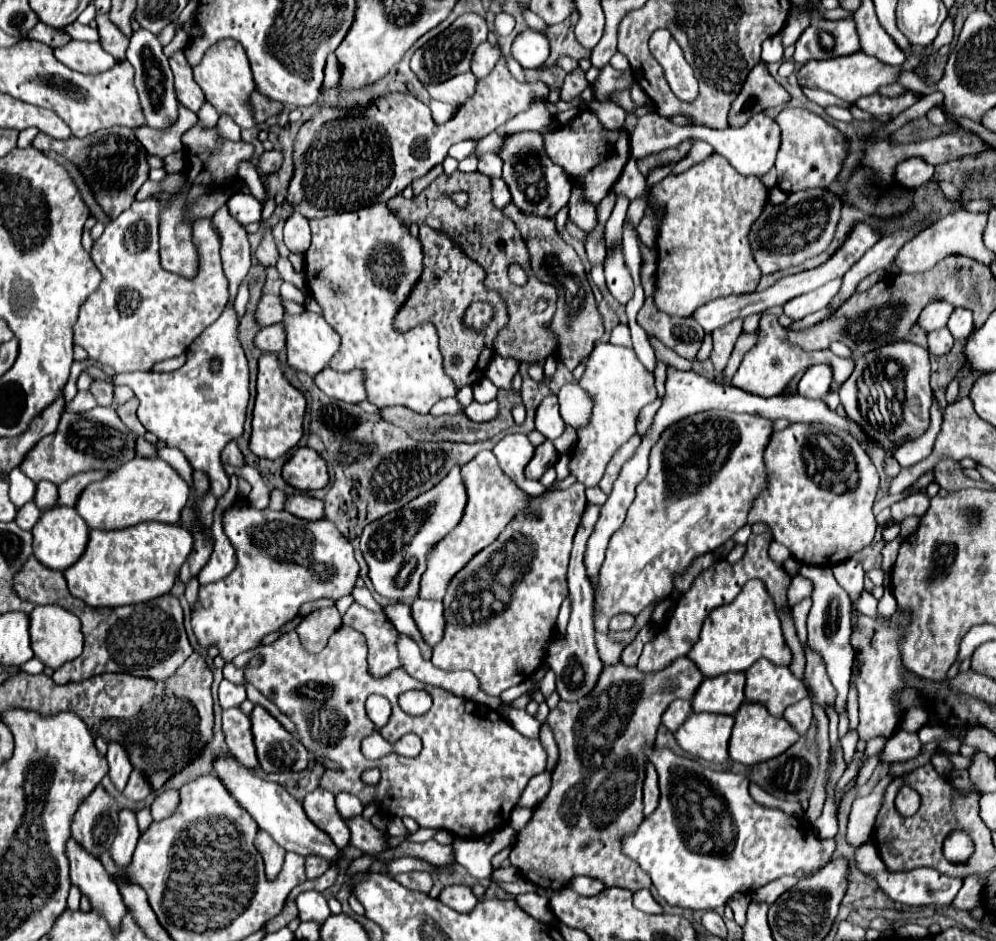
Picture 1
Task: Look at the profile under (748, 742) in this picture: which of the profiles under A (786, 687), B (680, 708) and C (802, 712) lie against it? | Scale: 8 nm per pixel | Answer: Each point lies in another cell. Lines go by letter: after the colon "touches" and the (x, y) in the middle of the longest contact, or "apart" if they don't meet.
A: touches (764, 707)
B: apart
C: touches (791, 725)

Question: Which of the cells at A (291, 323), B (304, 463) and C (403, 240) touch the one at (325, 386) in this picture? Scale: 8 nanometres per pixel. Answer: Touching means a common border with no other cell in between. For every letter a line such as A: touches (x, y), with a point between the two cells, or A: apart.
A: touches (320, 370)
B: apart
C: touches (351, 371)

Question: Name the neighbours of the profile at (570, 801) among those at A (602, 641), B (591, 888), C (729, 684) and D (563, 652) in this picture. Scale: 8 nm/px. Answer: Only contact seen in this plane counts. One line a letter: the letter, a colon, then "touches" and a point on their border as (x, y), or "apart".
A: touches (612, 664)
B: touches (590, 877)
C: touches (697, 688)
D: touches (587, 693)

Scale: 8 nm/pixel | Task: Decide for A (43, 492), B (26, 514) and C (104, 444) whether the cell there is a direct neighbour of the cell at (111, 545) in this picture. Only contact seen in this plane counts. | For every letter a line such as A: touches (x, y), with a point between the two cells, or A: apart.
A: apart
B: apart
C: apart

